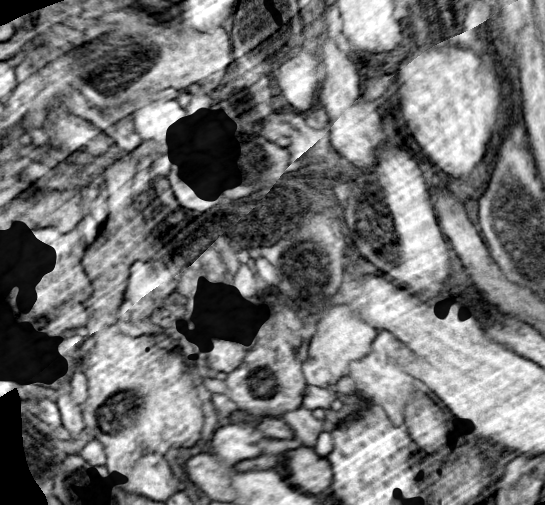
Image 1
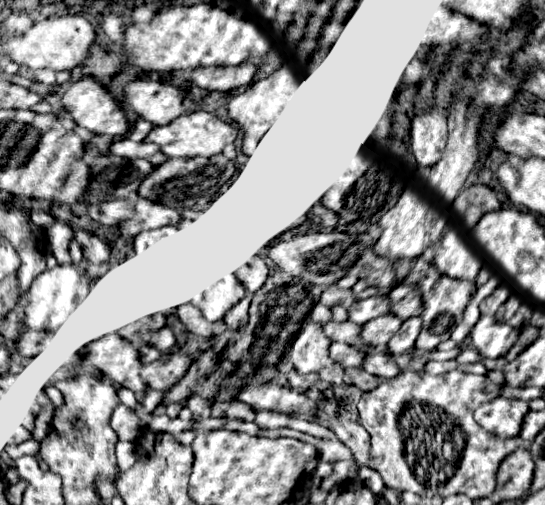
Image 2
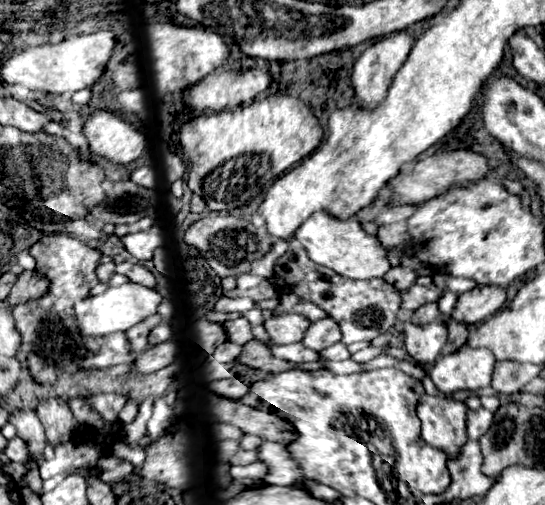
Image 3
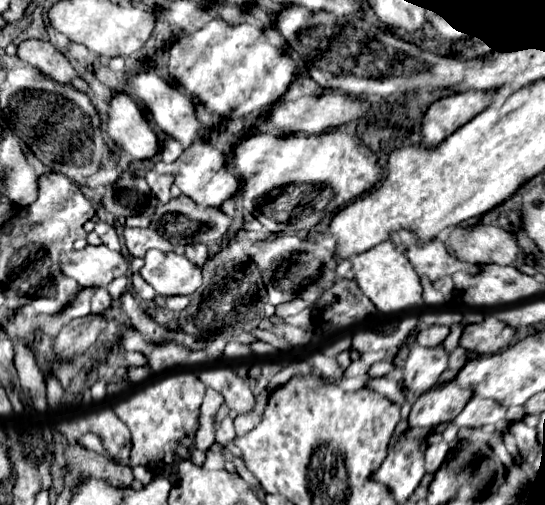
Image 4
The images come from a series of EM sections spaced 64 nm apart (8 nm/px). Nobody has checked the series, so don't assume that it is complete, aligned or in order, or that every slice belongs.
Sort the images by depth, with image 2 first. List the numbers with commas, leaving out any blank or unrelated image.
2, 3, 4, 1

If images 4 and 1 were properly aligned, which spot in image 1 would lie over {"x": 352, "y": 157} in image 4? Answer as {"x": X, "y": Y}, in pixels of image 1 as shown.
{"x": 437, "y": 272}

